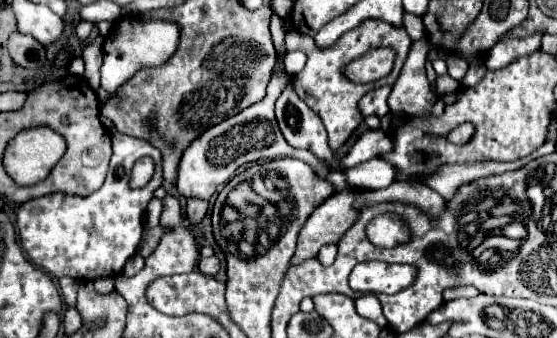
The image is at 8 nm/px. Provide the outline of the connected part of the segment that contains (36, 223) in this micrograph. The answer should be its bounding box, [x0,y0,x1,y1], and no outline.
[17,131,163,281]

